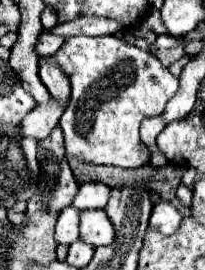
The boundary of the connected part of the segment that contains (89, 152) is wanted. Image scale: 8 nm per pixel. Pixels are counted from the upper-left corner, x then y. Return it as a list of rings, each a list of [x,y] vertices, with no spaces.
[[[101,35],[101,37],[69,37],[61,45],[61,49],[47,57],[53,65],[57,65],[71,83],[71,101],[61,117],[61,129],[65,133],[65,149],[87,163],[95,165],[115,165],[123,169],[135,169],[147,163],[149,155],[141,151],[139,139],[139,125],[145,117],[161,115],[167,101],[177,93],[179,79],[169,73],[163,65],[159,65],[157,57],[149,51],[143,51],[115,35]]]

